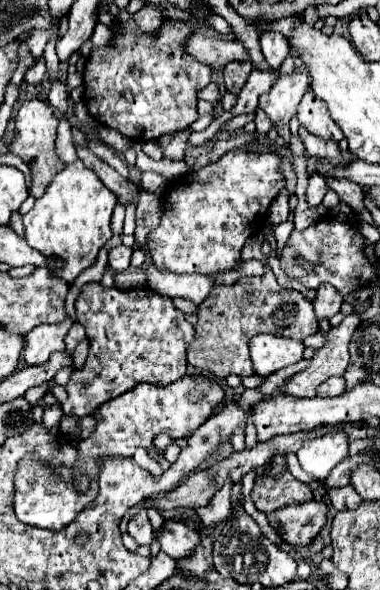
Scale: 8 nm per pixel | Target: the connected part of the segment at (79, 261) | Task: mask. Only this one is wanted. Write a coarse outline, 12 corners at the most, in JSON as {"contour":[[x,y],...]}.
{"contour":[[80,160],[24,214],[26,242],[72,284],[112,238],[116,204]]}

